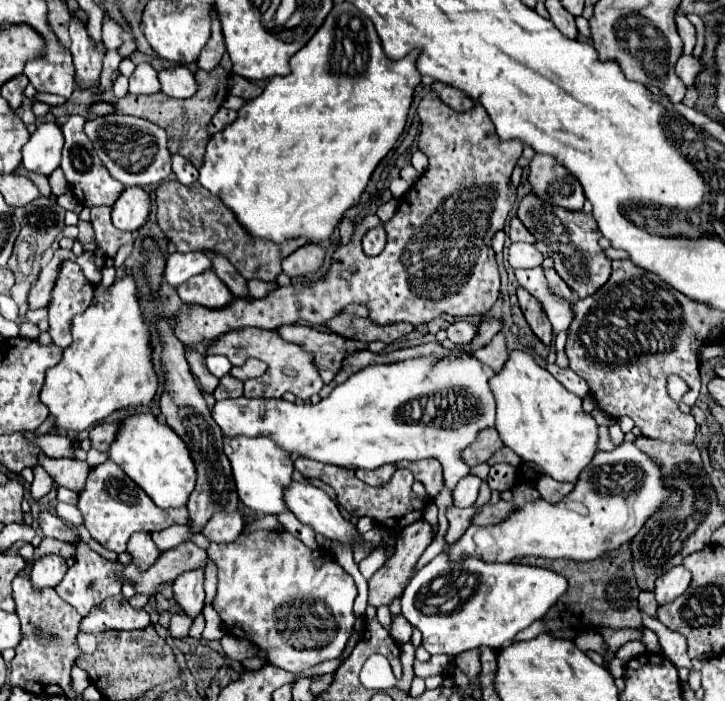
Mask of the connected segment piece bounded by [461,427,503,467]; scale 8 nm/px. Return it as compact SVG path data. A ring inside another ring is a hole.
M487 427L487 429L483 429L483 431L477 433L477 439L475 439L469 447L463 449L461 457L463 457L463 461L465 461L469 467L473 467L473 465L477 465L477 463L487 461L487 459L489 459L495 451L499 451L501 447L503 447L503 441L499 439L497 431L495 431L493 427Z

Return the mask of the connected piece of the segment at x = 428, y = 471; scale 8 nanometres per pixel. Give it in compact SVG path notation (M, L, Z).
M435 459L421 461L401 461L395 463L397 469L409 469L417 481L421 481L429 495L437 495L443 489L443 467Z

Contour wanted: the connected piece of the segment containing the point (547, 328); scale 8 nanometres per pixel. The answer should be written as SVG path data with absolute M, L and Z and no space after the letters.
M523 287L517 289L517 297L519 297L519 305L521 305L521 311L529 323L529 327L533 329L533 333L545 343L549 345L551 339L553 339L553 333L551 333L551 323L539 303L537 297L533 297L529 291L525 291Z

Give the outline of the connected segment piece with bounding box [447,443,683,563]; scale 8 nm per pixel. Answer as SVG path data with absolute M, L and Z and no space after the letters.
M623 443L609 453L597 453L581 471L571 495L565 495L559 503L549 503L541 497L527 501L497 525L471 525L447 551L453 561L465 555L485 563L513 563L525 557L591 561L629 543L655 513L677 509L683 501L683 491L671 481L673 477L663 473L659 461L639 451L633 443Z

